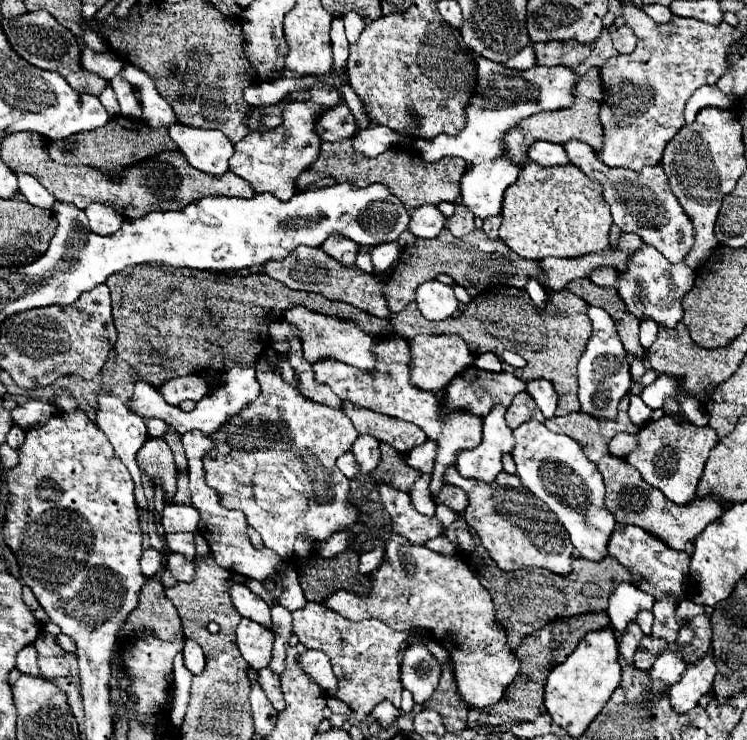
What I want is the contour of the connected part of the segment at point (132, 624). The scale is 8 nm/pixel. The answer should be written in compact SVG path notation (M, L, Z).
M161 573L153 575L151 583L143 587L137 609L131 611L123 631L119 633L119 643L123 637L133 637L145 631L155 631L166 641L172 641L177 637L186 639L177 609L165 597L165 587L161 585Z

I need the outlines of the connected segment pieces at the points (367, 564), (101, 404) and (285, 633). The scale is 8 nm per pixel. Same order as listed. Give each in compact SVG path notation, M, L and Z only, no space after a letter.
M377 545L373 547L371 551L367 553L361 553L361 563L359 563L359 569L363 575L371 575L375 571L375 567L379 567L385 559L385 549L383 545Z
M101 393L97 397L97 407L95 407L95 425L107 435L109 443L113 445L115 449L115 455L125 463L125 467L129 469L131 477L133 477L133 483L135 483L135 499L137 499L137 505L147 511L147 499L143 495L143 485L141 485L141 471L135 463L135 453L141 449L141 445L147 441L147 427L145 427L145 421L137 415L133 415L117 397L113 395L107 395L107 393Z
M283 605L271 607L271 631L275 633L275 647L273 647L273 657L271 657L271 669L281 675L283 671L283 661L285 661L285 651L289 647L291 639L291 613Z

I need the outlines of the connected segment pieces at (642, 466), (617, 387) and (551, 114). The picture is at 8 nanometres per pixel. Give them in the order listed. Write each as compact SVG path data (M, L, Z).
M661 417L659 421L649 421L639 431L639 447L625 459L643 475L647 483L661 489L673 503L689 503L695 499L695 491L703 473L703 465L709 451L717 443L717 431L709 425L697 427L683 417Z
M589 306L587 311L591 323L593 323L593 333L587 343L587 353L579 359L579 403L581 411L595 417L595 419L617 419L617 405L623 399L623 395L631 387L631 375L629 375L629 363L627 353L623 349L623 343L619 339L619 333L615 329L615 321L607 311L599 307Z
M591 67L579 81L577 81L577 89L575 89L575 103L567 109L557 109L557 111L543 111L537 115L531 115L527 119L523 119L517 127L513 127L507 135L507 147L509 147L509 157L515 163L523 163L525 155L527 155L527 147L531 143L535 143L537 139L549 141L549 143L567 143L571 139L583 141L587 145L591 145L595 151L601 151L603 145L603 127L599 123L599 107L603 105L603 79L601 79L601 69L599 67Z

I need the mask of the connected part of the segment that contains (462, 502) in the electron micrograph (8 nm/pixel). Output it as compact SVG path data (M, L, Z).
M443 485L441 493L433 497L435 503L445 503L451 509L455 509L457 513L463 513L467 507L467 493L455 485Z

